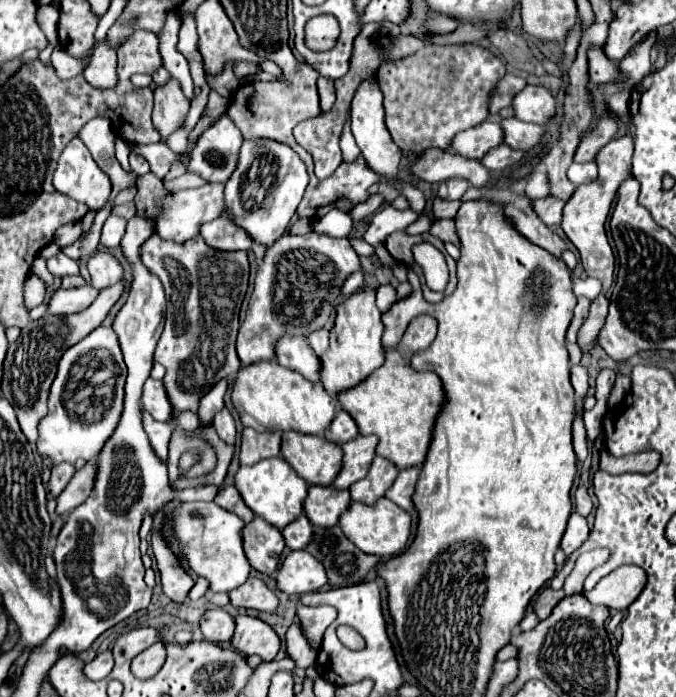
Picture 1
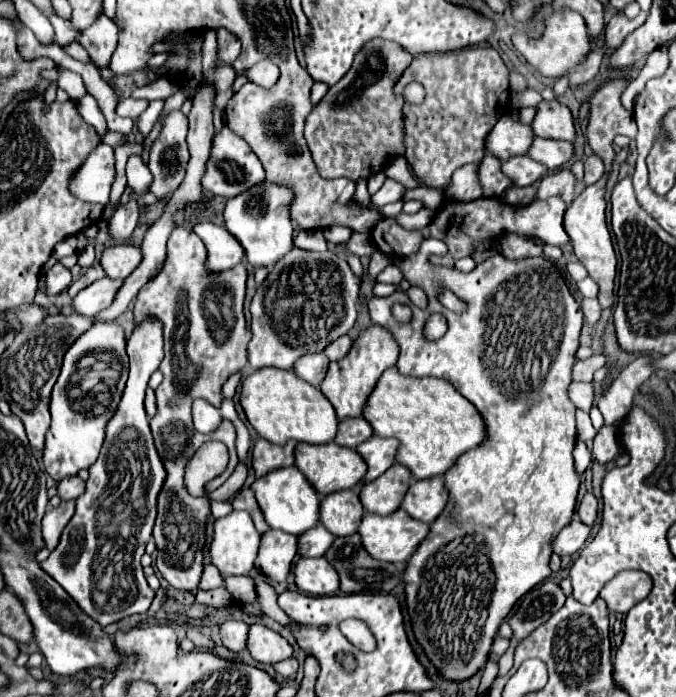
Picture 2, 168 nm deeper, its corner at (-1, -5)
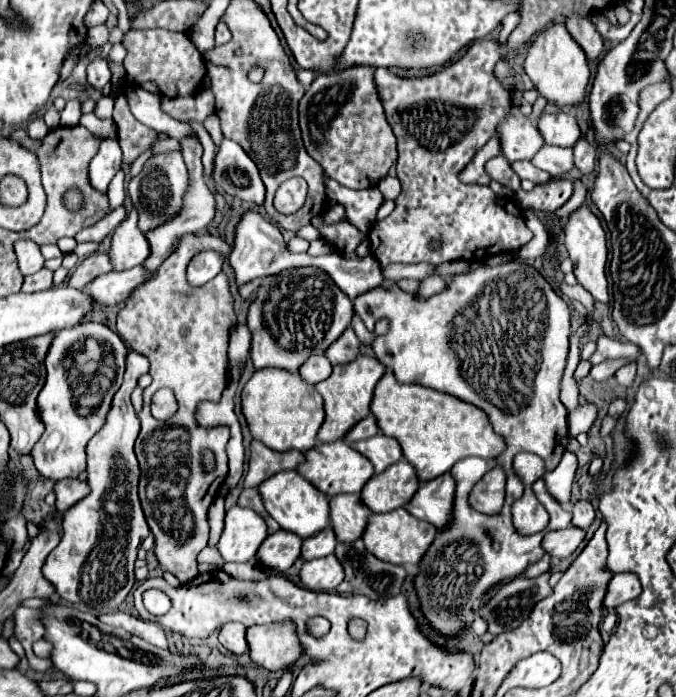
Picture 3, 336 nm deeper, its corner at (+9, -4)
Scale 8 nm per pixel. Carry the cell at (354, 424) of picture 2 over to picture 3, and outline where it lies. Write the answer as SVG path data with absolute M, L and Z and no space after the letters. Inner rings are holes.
M368 415L366 419L362 419L348 435L346 435L346 441L348 443L356 443L360 439L368 439L368 437L374 437L378 433L378 423L374 419L374 415Z

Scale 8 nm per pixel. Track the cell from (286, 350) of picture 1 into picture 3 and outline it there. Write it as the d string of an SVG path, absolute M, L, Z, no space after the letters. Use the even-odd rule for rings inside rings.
M312 355L312 359L308 359L304 367L300 367L300 375L304 381L316 385L332 375L332 363L324 355Z

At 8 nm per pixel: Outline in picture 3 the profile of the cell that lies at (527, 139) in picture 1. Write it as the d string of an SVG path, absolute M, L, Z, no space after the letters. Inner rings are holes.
M544 145L532 159L532 163L544 171L548 171L552 177L562 177L566 175L572 167L572 149L562 149L562 147L552 147Z

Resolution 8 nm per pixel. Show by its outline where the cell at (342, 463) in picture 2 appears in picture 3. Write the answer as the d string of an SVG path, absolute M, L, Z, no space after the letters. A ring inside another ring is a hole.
M346 441L340 443L318 443L310 451L304 453L306 461L296 469L304 479L308 479L318 491L324 491L324 495L334 497L340 493L360 493L366 481L374 475L372 463L360 455L352 445Z

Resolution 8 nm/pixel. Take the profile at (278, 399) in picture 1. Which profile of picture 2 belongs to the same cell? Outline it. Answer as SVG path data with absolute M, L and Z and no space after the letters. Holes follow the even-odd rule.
M260 368L246 376L242 382L240 406L258 436L280 446L284 446L288 440L324 444L334 440L338 430L338 418L330 402L318 388L306 384L292 370Z

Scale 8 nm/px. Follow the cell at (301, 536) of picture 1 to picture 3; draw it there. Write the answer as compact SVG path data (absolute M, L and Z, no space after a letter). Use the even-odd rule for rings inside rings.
M326 527L324 531L320 531L320 535L314 535L312 539L306 539L304 541L304 547L302 547L302 557L306 561L310 559L318 559L318 557L326 557L330 553L334 553L336 549L336 535L332 531L332 527Z

